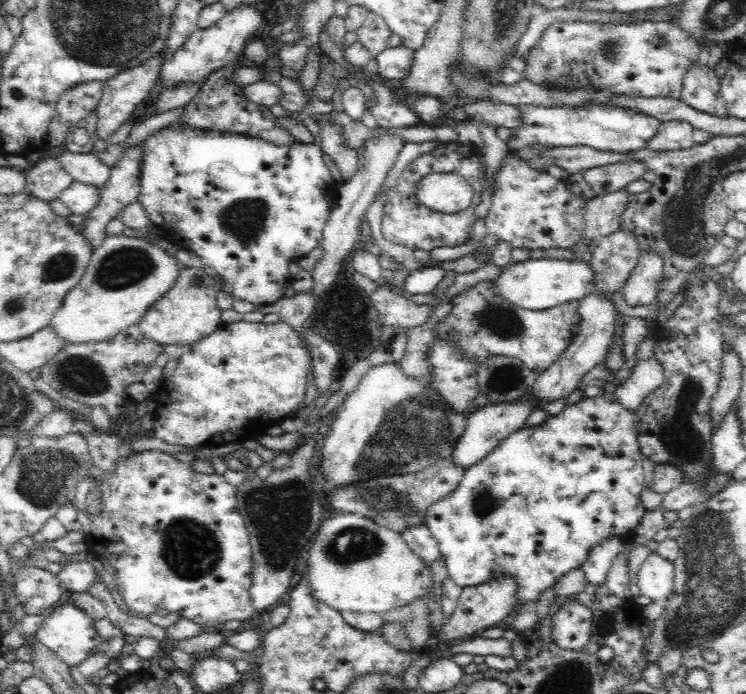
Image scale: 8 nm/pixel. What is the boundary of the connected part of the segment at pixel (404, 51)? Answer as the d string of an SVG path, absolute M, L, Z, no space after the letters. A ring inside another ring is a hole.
M405 46L385 48L375 56L377 73L386 80L401 80L412 66L414 51Z

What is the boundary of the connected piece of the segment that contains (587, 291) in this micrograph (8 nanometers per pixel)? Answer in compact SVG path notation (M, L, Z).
M524 260L516 266L504 267L498 278L493 282L495 291L509 302L528 310L546 310L568 301L580 302L588 295L602 295L594 282L594 271L588 261L555 260Z

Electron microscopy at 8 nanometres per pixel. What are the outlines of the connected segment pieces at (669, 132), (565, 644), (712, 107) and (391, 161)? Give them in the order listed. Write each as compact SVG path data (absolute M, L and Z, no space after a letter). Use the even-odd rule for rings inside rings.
M686 121L664 122L654 138L650 140L648 149L668 151L691 148L694 145L693 130L693 127Z
M578 603L564 604L551 618L552 641L563 651L582 651L592 638L592 618L594 614L590 608Z
M702 64L690 67L683 78L680 99L697 112L723 120L730 118L728 107L720 94L719 79L714 70Z
M392 135L376 136L376 138L364 142L360 151L362 163L358 169L358 174L352 180L340 184L337 198L330 206L330 214L328 214L320 242L321 246L324 246L324 254L322 254L320 262L311 271L312 278L314 278L314 286L311 291L316 297L320 296L338 278L346 256L357 250L358 238L360 237L359 229L364 220L364 212L374 201L380 186L389 174L388 170L392 169L404 146L405 143L400 138Z

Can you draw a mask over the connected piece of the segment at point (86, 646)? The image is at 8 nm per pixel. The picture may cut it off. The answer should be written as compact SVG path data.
M63 604L52 610L44 622L40 624L36 633L30 635L30 638L55 652L68 667L79 666L86 659L95 656L101 644L101 638L95 632L93 626L94 622L95 620L73 604Z

